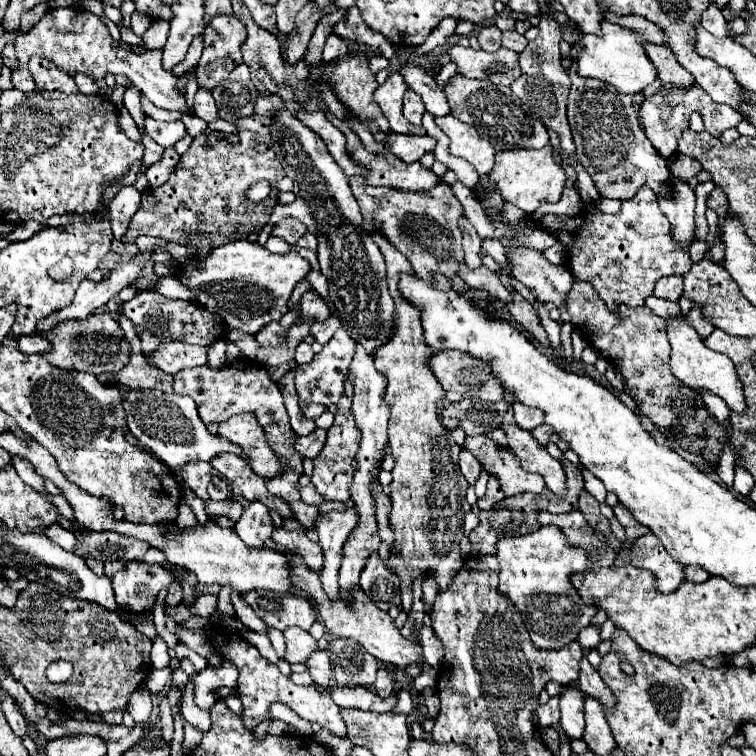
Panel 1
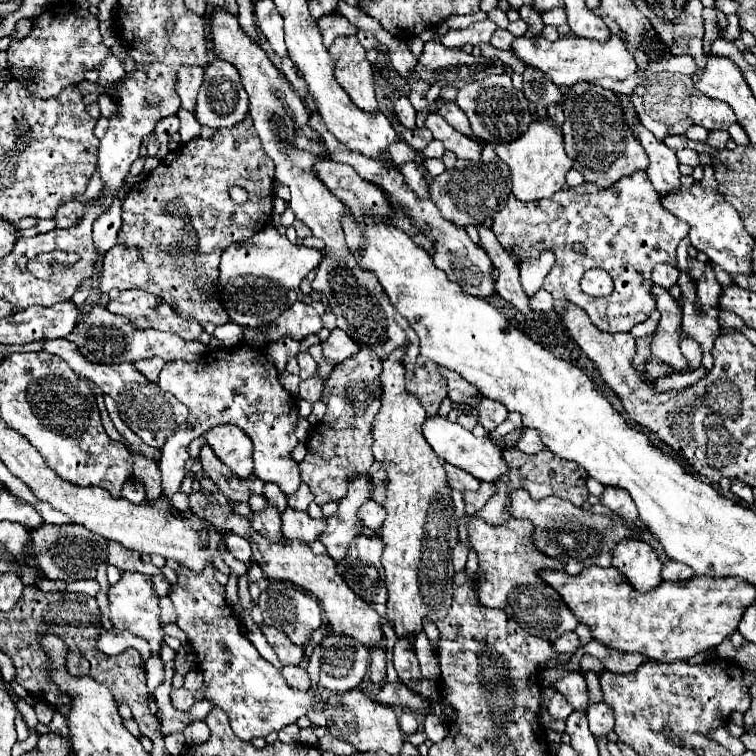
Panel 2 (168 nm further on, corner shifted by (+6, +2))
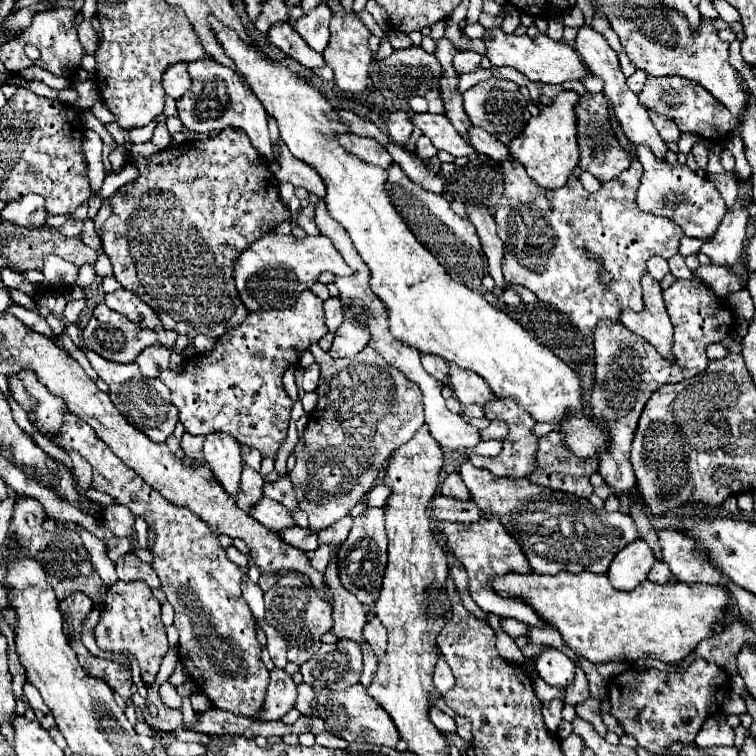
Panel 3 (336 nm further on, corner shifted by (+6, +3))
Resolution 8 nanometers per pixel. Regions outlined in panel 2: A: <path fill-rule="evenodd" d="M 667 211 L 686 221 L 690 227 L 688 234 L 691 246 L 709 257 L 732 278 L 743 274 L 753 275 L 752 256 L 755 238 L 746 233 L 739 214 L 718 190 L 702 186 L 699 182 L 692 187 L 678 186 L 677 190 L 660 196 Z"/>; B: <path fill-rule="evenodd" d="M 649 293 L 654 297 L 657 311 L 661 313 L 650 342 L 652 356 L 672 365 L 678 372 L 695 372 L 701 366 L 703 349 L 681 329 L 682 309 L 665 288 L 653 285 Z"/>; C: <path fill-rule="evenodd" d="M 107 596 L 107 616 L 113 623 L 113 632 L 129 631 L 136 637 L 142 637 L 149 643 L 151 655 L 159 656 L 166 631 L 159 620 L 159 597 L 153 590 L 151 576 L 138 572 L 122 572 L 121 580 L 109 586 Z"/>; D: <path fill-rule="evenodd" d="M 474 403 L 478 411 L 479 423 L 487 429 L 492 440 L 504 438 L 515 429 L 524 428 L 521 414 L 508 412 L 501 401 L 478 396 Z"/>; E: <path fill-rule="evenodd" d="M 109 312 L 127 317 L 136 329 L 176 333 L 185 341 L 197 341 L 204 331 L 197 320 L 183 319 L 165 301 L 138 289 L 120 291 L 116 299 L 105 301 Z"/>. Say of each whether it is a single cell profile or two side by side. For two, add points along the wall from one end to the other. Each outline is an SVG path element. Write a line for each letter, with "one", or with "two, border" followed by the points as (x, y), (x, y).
A: one
B: two, border (681, 329), (679, 331), (679, 348), (686, 361), (685, 370)
C: one
D: two, border (508, 412), (500, 423), (490, 434)
E: one

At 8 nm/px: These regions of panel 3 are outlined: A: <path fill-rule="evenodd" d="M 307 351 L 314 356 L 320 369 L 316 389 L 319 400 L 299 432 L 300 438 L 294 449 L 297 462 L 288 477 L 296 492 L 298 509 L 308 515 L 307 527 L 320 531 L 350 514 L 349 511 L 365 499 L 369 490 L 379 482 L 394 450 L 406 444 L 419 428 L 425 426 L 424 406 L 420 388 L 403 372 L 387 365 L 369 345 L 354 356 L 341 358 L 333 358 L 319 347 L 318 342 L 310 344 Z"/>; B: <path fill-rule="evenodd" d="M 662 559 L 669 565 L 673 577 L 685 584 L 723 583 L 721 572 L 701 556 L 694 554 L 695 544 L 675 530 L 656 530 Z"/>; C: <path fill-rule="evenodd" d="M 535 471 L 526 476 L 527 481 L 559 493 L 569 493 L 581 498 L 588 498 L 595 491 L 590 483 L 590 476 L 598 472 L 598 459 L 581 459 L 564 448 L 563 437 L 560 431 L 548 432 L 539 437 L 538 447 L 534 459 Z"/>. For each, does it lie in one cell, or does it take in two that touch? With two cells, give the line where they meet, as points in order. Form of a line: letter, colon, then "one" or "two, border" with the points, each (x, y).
A: one
B: one
C: one

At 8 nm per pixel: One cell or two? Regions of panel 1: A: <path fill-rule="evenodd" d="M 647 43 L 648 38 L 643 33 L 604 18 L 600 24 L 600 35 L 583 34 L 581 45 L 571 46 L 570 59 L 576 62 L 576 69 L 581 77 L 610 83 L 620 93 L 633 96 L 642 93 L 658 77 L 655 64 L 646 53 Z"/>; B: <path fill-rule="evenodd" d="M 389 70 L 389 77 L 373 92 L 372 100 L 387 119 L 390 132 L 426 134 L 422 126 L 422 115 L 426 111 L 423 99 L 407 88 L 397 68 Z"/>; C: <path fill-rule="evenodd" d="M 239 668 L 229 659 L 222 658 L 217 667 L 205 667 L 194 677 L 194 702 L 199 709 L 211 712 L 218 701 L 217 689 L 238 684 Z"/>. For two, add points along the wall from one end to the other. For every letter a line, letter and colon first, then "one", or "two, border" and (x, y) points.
A: one
B: two, border (408, 89), (403, 95), (401, 112), (410, 122), (421, 126)
C: one

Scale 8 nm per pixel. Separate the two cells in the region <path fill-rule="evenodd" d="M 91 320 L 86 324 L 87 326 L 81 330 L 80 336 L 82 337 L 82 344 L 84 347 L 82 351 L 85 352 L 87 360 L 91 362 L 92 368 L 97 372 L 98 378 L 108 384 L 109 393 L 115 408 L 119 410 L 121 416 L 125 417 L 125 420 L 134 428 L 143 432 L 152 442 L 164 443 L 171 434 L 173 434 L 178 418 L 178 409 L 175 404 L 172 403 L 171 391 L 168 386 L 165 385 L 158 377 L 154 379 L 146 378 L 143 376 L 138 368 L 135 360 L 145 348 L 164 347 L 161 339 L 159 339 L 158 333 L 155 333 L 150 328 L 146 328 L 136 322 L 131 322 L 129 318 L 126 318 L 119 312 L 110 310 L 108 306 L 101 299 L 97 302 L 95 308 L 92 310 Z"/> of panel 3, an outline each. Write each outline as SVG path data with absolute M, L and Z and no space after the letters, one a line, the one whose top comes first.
M101 299L97 302L95 308L92 310L91 320L86 324L87 326L81 330L82 344L101 358L110 360L110 362L117 362L120 364L135 363L135 360L145 348L164 347L158 333L155 333L150 328L146 328L136 322L131 322L119 312L110 310L108 306Z
M83 347L87 360L91 362L92 368L97 372L98 378L108 384L109 393L115 408L119 410L121 416L134 428L143 432L152 442L164 443L173 434L178 418L178 409L172 403L171 391L158 377L154 379L143 376L137 363L120 364L105 360L93 352L93 350Z

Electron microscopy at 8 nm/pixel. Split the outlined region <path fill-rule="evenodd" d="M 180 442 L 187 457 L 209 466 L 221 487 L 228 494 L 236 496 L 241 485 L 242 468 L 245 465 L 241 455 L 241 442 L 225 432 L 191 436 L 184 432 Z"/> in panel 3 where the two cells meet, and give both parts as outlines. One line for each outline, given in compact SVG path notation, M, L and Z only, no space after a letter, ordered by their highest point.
M184 432L183 438L180 442L181 449L183 449L187 457L198 460L201 464L206 465L205 455L202 452L202 445L204 443L204 435L191 436L188 432Z
M225 432L204 435L202 452L206 466L209 466L221 487L228 494L236 496L241 485L242 468L245 465L241 455L241 442Z

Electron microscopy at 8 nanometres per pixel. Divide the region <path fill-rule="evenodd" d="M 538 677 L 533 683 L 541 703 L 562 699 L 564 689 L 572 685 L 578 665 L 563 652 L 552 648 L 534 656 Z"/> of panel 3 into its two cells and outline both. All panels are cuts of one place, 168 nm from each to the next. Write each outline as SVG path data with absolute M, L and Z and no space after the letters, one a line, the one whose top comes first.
M552 648L534 656L538 677L549 686L565 689L572 685L578 665L563 652Z
M537 677L533 683L533 689L535 694L541 703L549 702L550 700L562 699L564 695L564 689L549 686L542 678Z

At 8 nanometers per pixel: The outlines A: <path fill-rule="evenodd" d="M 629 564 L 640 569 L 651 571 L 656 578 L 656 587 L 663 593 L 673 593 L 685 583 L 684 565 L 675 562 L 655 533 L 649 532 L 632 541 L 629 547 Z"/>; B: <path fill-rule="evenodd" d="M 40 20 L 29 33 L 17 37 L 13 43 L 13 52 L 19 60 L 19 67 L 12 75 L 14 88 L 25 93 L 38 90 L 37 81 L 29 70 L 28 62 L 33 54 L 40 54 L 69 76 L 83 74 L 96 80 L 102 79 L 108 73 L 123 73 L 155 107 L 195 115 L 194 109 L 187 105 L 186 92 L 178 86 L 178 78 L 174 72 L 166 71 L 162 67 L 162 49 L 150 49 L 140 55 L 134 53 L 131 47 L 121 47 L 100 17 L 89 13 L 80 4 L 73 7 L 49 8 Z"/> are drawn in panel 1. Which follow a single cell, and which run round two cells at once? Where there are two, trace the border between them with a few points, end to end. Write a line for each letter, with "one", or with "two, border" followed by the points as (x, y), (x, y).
A: one
B: one

